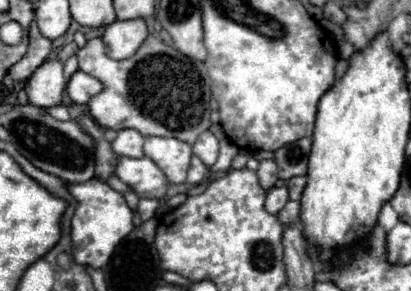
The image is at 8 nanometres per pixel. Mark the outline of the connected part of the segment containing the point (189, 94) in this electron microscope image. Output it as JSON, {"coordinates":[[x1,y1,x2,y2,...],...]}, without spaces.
{"coordinates":[[148,36,134,56,120,62,106,56,100,38,92,38,76,58,82,72,104,84,104,92,88,102,90,116,102,128,134,128,142,136,174,136,188,144,210,128,210,80,204,64,166,46,160,38]]}

